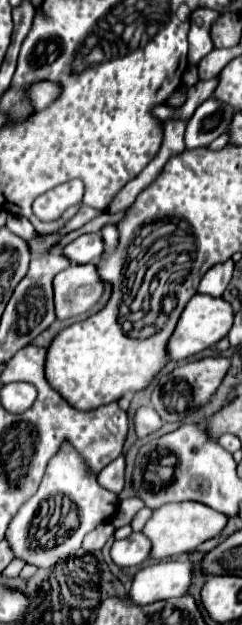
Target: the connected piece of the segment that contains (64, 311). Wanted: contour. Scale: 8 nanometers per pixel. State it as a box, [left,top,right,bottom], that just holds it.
[54,263,104,319]

